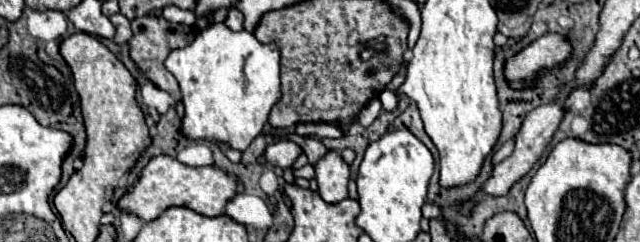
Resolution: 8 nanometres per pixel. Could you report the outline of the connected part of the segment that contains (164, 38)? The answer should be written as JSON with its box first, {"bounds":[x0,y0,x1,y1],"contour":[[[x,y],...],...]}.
{"bounds":[128,16,196,100],"contour":[[[140,16],[140,18],[134,18],[132,20],[132,40],[128,42],[130,44],[130,58],[136,62],[136,66],[146,74],[146,78],[156,84],[158,88],[166,90],[168,94],[172,94],[176,100],[180,100],[180,86],[178,86],[178,80],[172,76],[172,72],[166,70],[164,66],[164,60],[168,58],[168,54],[174,50],[174,48],[184,48],[186,44],[190,44],[194,38],[196,38],[196,28],[194,26],[186,26],[186,24],[172,24],[168,22],[166,18],[160,18],[160,16]]]}

